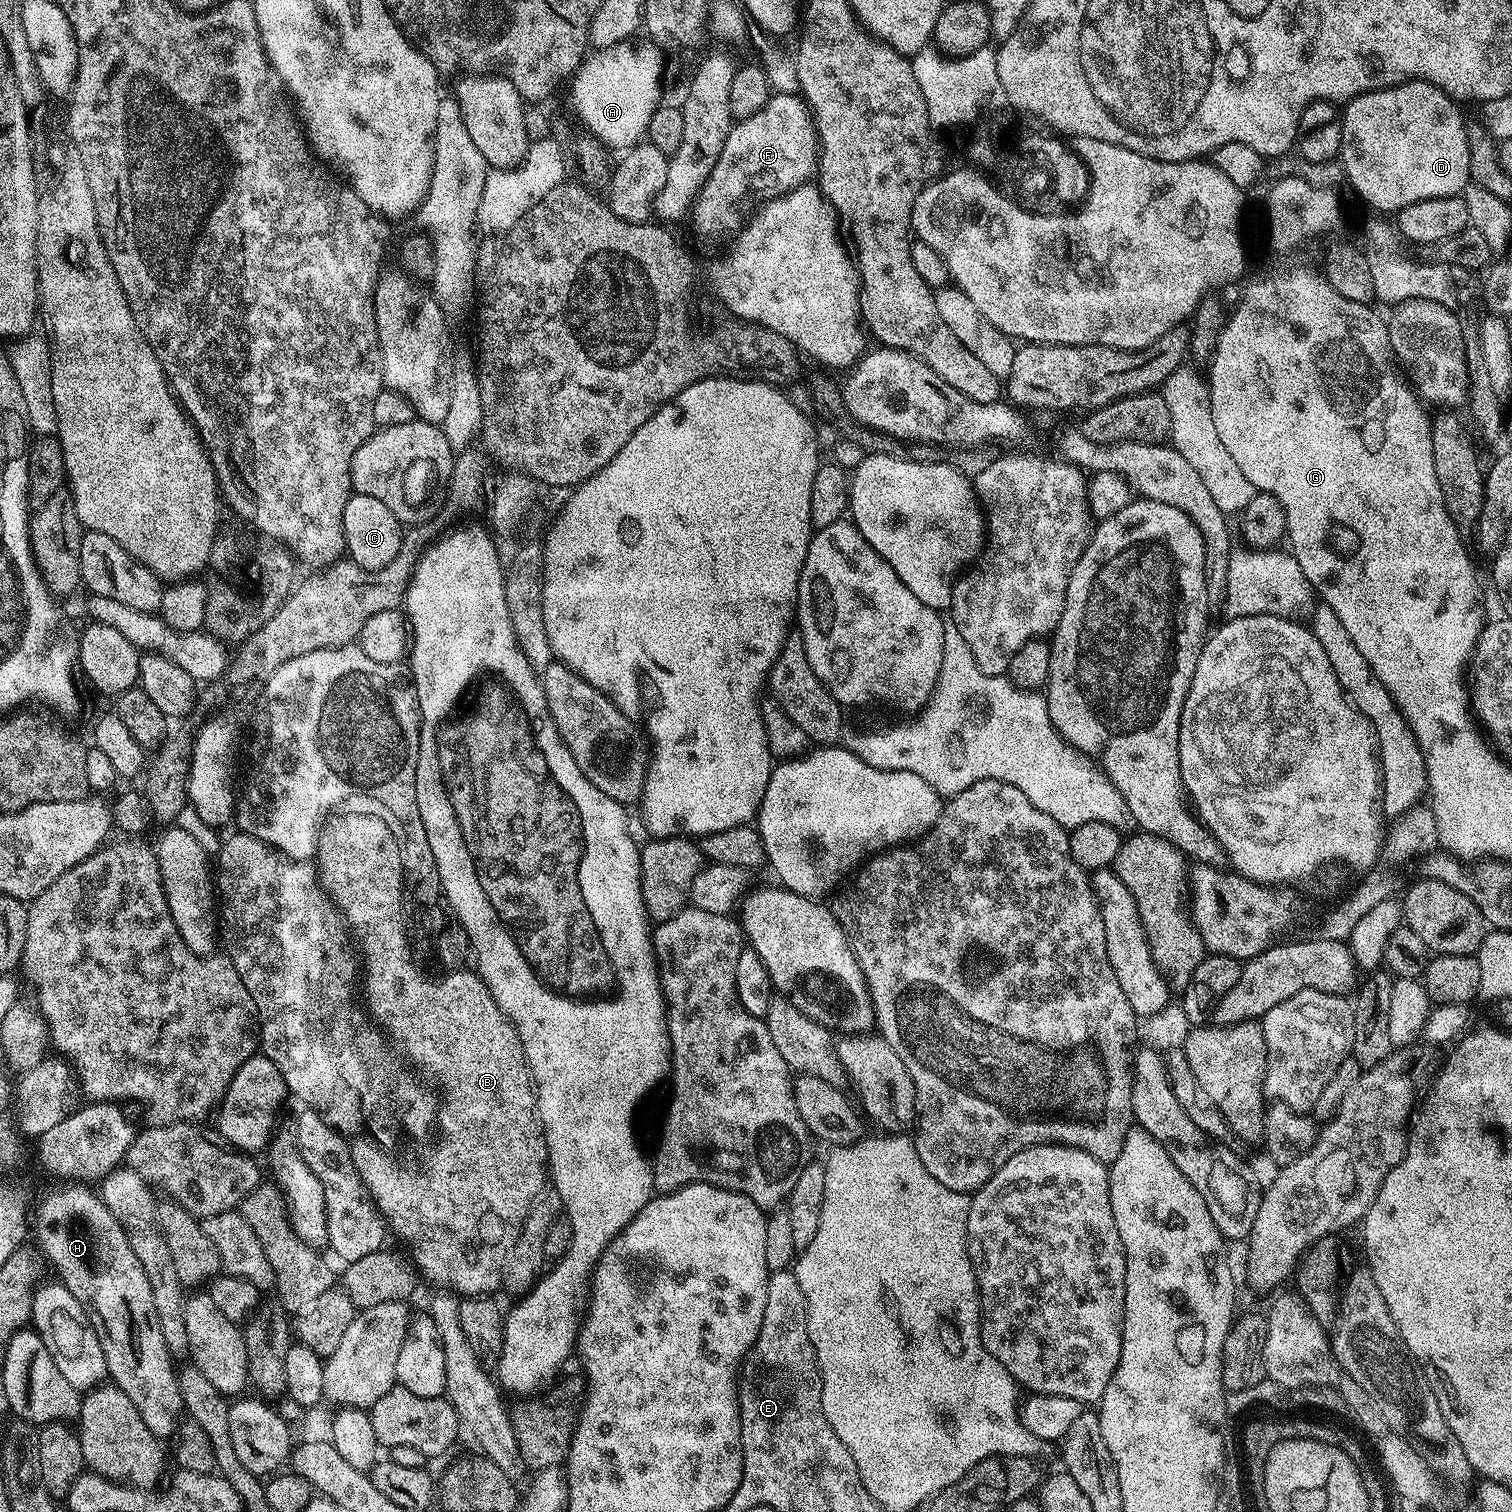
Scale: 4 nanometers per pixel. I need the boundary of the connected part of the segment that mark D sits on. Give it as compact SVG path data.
M1410 80L1394 86L1393 88L1383 88L1377 92L1363 92L1361 96L1356 96L1353 100L1347 101L1343 105L1344 114L1339 117L1341 124L1341 146L1338 155L1339 162L1344 163L1344 172L1348 175L1348 180L1352 183L1352 188L1369 204L1372 208L1377 208L1380 212L1395 214L1400 209L1410 206L1419 200L1429 200L1430 198L1446 198L1447 196L1458 196L1468 187L1472 175L1470 174L1470 146L1468 145L1468 124L1464 116L1460 113L1461 105L1452 97L1447 96L1438 86L1434 86L1425 80Z

